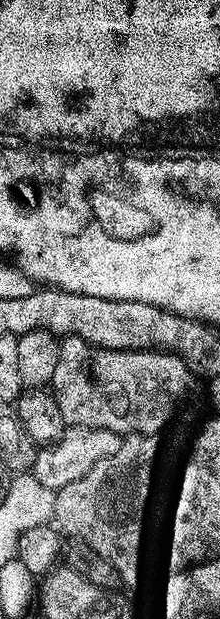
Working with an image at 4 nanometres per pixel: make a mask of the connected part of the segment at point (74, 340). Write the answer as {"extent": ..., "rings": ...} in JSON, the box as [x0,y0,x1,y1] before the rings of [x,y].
{"extent":[52,337,195,435],"rings":[[[64,337],[60,341],[60,359],[56,363],[56,375],[52,382],[52,392],[56,403],[60,407],[60,415],[66,420],[67,426],[82,425],[85,429],[107,429],[119,435],[133,435],[135,433],[161,433],[174,417],[174,412],[185,403],[194,389],[195,370],[186,364],[186,360],[174,353],[155,351],[152,349],[105,349],[104,347],[88,343],[79,337]]]}

